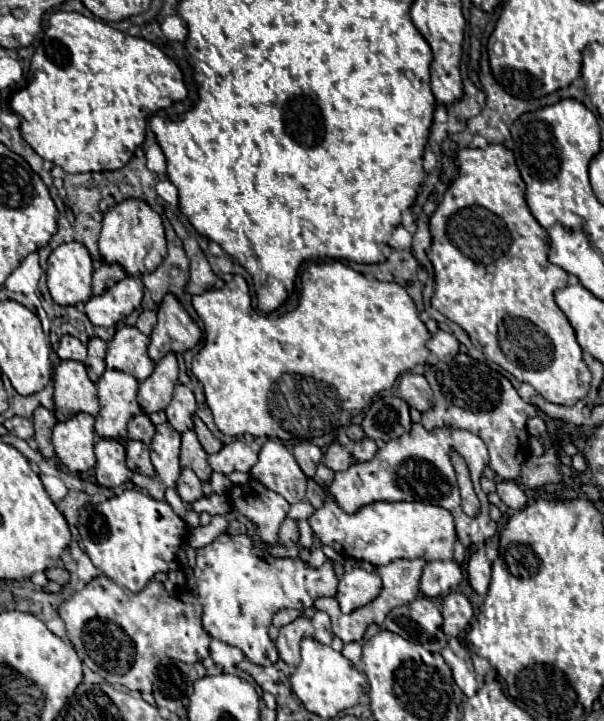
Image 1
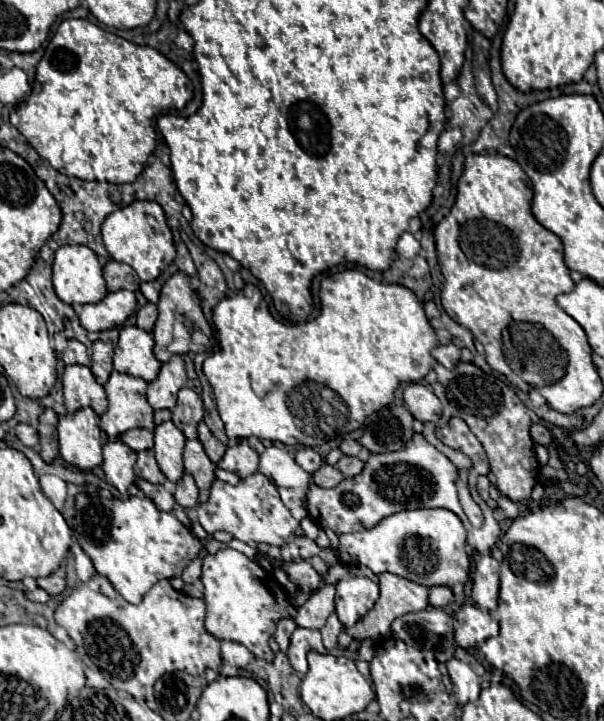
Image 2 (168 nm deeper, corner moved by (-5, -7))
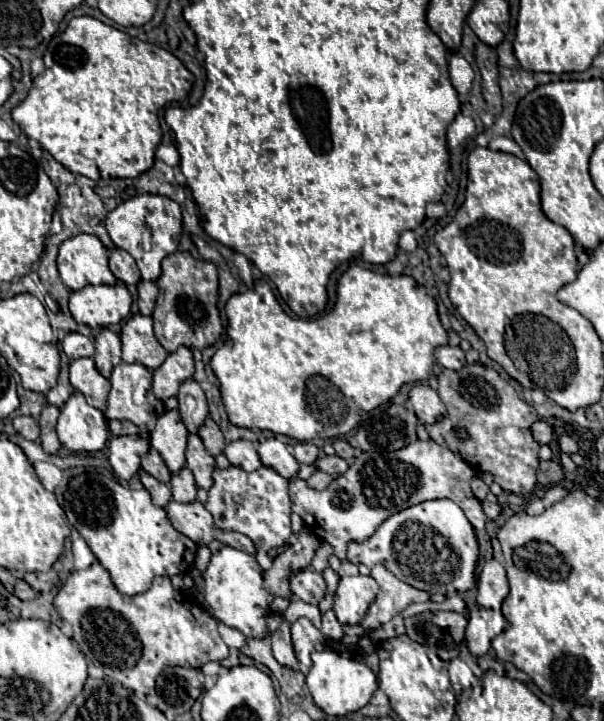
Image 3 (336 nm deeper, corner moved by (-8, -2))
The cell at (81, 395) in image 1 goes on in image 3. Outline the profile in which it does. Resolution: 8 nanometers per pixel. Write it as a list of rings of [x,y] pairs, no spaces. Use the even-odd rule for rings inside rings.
[[[93,358],[71,360],[71,384],[87,398],[93,408],[101,412],[107,408],[107,394],[111,390],[111,384],[97,372]]]

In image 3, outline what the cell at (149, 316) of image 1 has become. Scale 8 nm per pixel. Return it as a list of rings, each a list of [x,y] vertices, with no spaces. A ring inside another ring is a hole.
[[[141,280],[137,284],[137,292],[139,292],[139,310],[141,314],[151,314],[153,306],[155,306],[155,298],[157,298],[157,284],[155,282],[147,282]]]

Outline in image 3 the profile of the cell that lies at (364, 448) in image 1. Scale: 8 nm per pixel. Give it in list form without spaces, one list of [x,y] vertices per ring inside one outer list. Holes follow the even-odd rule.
[[[319,456],[319,458],[313,462],[313,466],[315,466],[317,470],[325,472],[325,474],[331,474],[331,476],[341,476],[341,474],[345,474],[345,470],[349,468],[347,462],[345,462],[343,458],[339,458],[339,456]]]

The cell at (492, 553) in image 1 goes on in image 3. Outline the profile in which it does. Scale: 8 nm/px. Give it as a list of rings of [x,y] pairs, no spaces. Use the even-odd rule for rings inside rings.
[[[495,558],[487,560],[481,574],[479,574],[479,582],[477,582],[477,602],[483,608],[491,608],[491,610],[501,610],[503,600],[509,594],[509,584],[507,584],[507,576],[505,576],[505,568],[501,562],[497,562]]]

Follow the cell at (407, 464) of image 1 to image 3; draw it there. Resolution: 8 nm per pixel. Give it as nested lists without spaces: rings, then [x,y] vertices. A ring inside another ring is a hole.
[[[433,440],[427,442],[413,442],[397,452],[361,452],[355,462],[347,468],[345,474],[337,476],[325,490],[311,490],[303,480],[291,480],[289,484],[289,492],[291,492],[291,502],[293,502],[293,512],[297,512],[303,522],[305,528],[309,528],[315,534],[317,528],[317,536],[323,542],[329,542],[333,546],[333,554],[341,560],[347,562],[347,544],[349,542],[365,542],[369,536],[373,536],[373,532],[393,514],[421,504],[425,500],[435,500],[435,498],[449,498],[455,504],[461,506],[461,510],[465,512],[465,516],[469,518],[469,522],[473,524],[475,530],[483,530],[487,516],[481,510],[479,500],[473,496],[471,492],[471,478],[475,476],[475,470],[461,460],[459,454],[453,454],[451,450],[435,444]]]

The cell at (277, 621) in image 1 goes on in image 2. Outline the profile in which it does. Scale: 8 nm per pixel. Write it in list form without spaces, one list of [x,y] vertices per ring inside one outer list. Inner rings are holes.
[[[280,619],[280,621],[278,621],[274,639],[276,639],[276,643],[280,645],[280,651],[282,651],[282,653],[286,653],[288,643],[290,643],[290,635],[292,635],[292,631],[294,631],[296,627],[298,627],[298,625],[294,623],[294,619]]]

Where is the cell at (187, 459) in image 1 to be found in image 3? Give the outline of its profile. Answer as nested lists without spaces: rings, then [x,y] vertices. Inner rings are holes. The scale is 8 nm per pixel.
[[[189,434],[185,458],[187,458],[187,468],[195,476],[195,484],[203,490],[209,490],[213,486],[211,472],[215,470],[215,458],[205,450],[205,446],[197,434]]]

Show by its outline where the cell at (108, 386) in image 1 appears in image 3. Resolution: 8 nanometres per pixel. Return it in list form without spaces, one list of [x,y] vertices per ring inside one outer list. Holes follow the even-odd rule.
[[[119,364],[113,368],[111,374],[111,392],[107,400],[105,416],[109,420],[129,420],[133,422],[143,434],[149,434],[157,422],[157,418],[165,412],[165,406],[161,400],[155,398],[151,390],[151,370],[143,364]]]

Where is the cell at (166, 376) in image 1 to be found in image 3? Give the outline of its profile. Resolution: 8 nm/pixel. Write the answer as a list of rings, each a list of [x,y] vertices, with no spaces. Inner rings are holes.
[[[179,346],[157,370],[153,370],[153,394],[161,400],[177,396],[179,386],[191,378],[193,372],[195,364],[191,350],[187,346]]]

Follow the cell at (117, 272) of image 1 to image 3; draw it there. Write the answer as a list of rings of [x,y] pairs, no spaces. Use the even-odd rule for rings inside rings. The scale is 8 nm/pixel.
[[[117,248],[117,250],[111,252],[109,268],[125,284],[137,284],[141,280],[141,274],[139,274],[139,268],[137,268],[135,260],[125,250],[119,250]]]

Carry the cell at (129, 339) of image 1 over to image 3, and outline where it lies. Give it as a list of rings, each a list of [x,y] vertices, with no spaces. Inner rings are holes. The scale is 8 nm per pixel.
[[[135,314],[131,320],[125,322],[121,328],[121,342],[123,342],[123,362],[139,362],[151,370],[163,364],[163,352],[155,348],[155,334],[153,334],[153,318]]]

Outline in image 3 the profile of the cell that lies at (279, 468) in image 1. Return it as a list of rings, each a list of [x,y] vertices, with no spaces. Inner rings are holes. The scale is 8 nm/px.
[[[267,438],[265,442],[261,442],[257,452],[259,452],[259,458],[265,466],[277,470],[285,478],[293,478],[299,470],[297,460],[289,452],[289,446],[279,442],[277,438]]]

